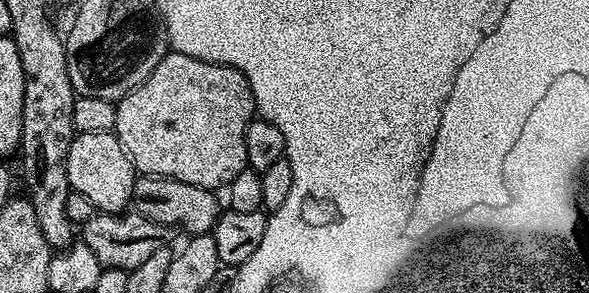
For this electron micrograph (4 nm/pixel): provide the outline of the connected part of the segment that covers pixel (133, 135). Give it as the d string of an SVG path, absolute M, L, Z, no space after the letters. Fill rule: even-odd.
M169 50L158 65L138 85L116 103L116 140L128 154L137 172L144 177L159 177L182 181L209 189L227 188L238 173L248 167L244 134L254 118L256 103L244 74L221 63L207 63Z

